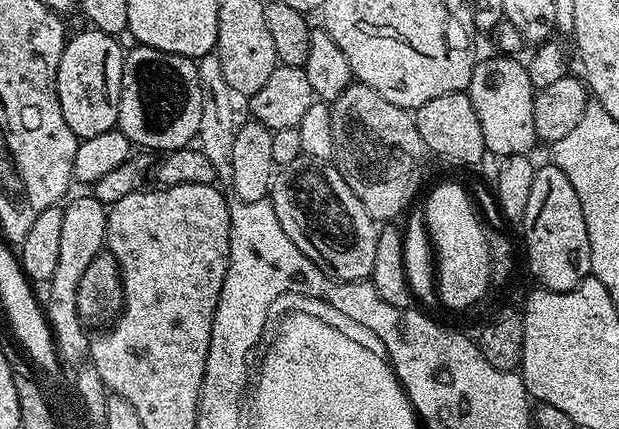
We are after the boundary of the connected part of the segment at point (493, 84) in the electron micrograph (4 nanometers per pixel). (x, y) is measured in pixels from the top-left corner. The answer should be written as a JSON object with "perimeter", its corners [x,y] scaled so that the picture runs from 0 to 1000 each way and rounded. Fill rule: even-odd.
{"perimeter":[[[803,131],[767,149],[756,210],[763,249],[769,249],[769,277],[775,277],[775,305],[782,305],[785,354],[792,361],[800,357],[805,371],[855,359],[856,345],[869,329],[866,277],[859,277],[866,210],[850,152],[837,145],[835,131]]]}

